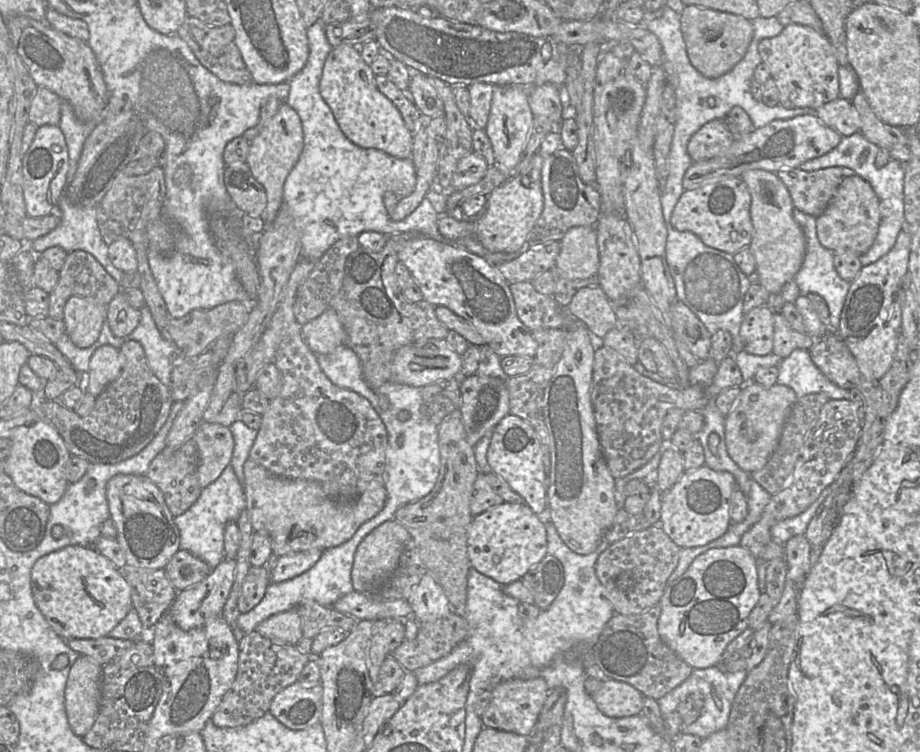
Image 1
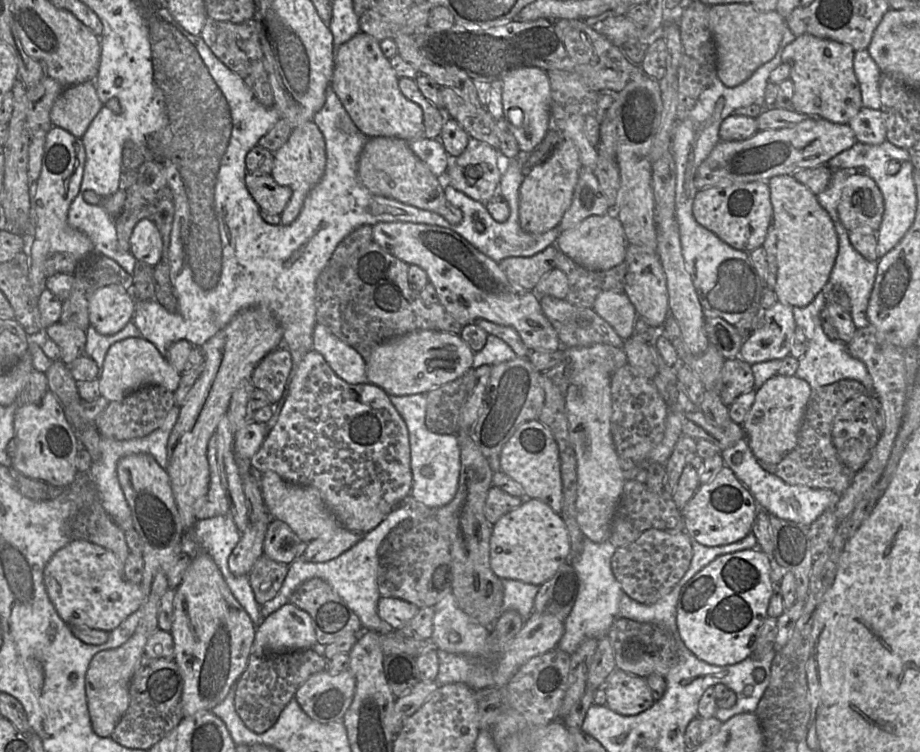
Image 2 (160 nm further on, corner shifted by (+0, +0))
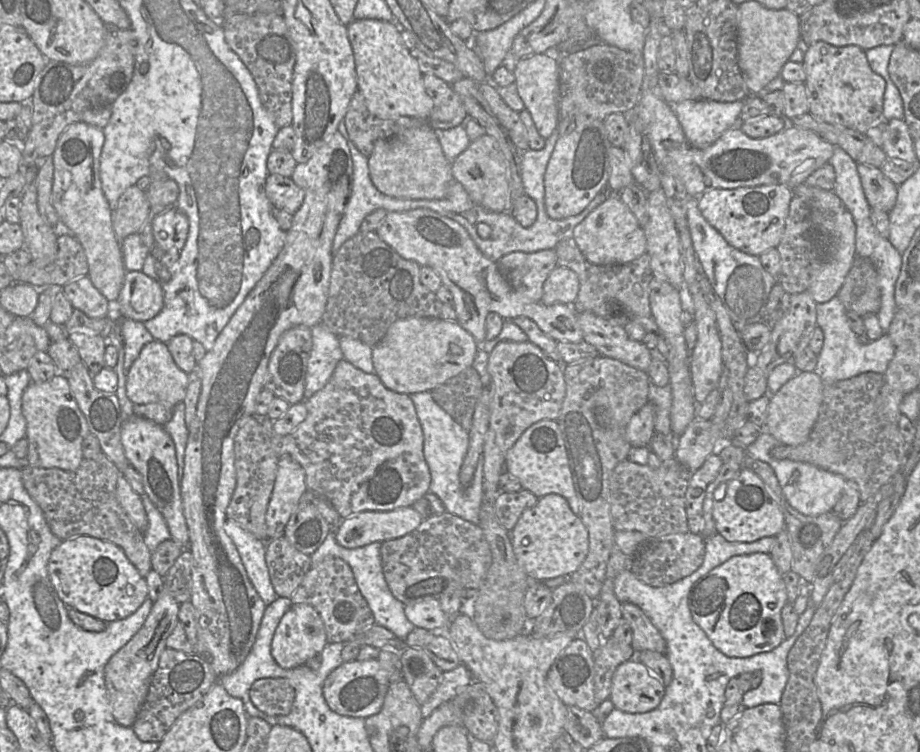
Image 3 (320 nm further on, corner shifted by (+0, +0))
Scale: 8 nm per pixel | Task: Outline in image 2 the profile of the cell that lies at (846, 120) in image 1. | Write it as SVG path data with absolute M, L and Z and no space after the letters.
M863 107L848 125L858 142L878 145L886 141L886 125L880 110Z

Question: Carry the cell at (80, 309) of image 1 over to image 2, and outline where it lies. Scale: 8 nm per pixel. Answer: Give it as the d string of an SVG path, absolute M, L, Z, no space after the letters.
M120 285L100 288L89 299L90 327L102 335L114 335L132 322L136 305L130 291Z

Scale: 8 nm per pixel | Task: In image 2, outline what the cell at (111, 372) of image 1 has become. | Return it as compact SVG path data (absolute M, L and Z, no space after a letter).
M127 338L114 343L108 350L98 376L100 396L108 401L120 401L129 393L146 385L159 385L174 393L180 383L179 374L150 341Z

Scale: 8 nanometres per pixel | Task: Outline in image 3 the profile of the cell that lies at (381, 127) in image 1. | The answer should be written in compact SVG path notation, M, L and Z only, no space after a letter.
M353 19L347 26L355 60L357 93L363 97L369 112L381 119L412 117L428 120L432 112L433 100L425 90L424 74L421 72L417 60L405 45L401 30L392 22L378 19Z

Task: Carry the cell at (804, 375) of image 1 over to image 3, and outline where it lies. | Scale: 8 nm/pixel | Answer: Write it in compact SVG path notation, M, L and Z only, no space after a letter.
M837 297L829 301L817 304L817 327L824 334L824 343L818 354L818 361L814 372L822 379L824 384L832 384L837 381L846 380L865 372L876 372L883 374L891 360L896 348L888 335L862 343L849 325L847 309Z

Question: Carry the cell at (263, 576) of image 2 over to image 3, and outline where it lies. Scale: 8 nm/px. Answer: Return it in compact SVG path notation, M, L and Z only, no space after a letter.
M280 535L266 541L265 561L278 597L290 598L312 567L311 556L295 549Z

